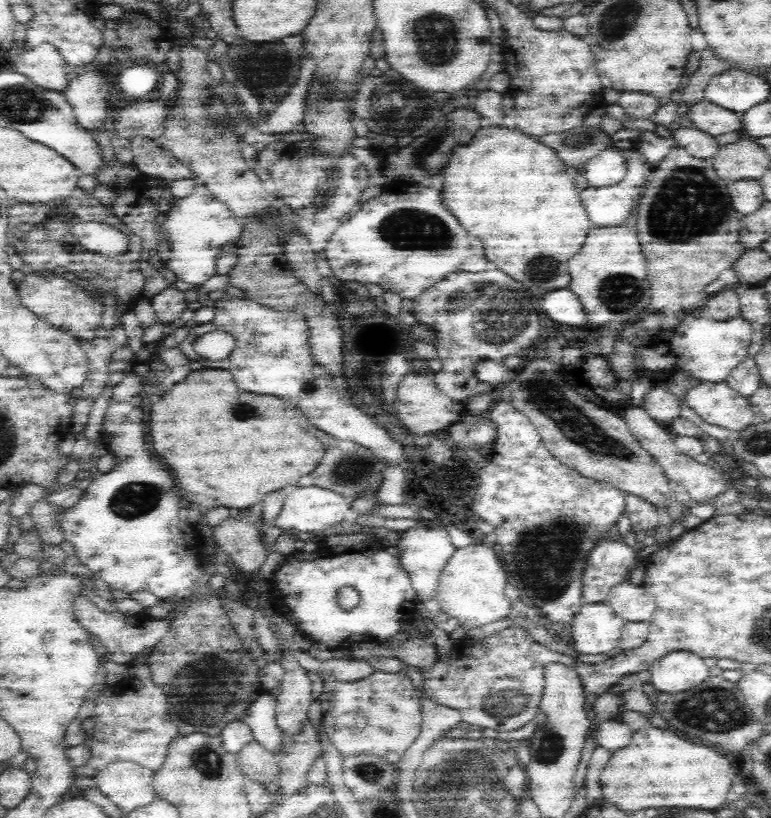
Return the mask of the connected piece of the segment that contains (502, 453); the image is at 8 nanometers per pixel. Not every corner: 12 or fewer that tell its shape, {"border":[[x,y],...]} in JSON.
{"border":[[512,407],[471,502],[508,582],[570,630],[625,492],[553,458]]}

